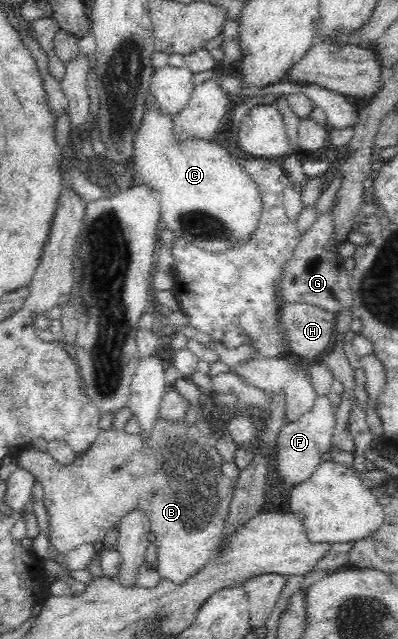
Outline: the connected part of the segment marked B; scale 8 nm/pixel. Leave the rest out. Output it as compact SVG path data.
M158 417L154 429L152 429L152 435L148 439L141 439L139 434L130 434L125 429L114 429L110 426L110 429L101 429L98 432L97 438L91 443L91 446L83 451L81 454L77 454L74 461L70 465L63 466L56 462L48 452L40 452L29 446L18 455L18 465L26 469L34 478L42 482L42 488L44 489L44 495L41 499L45 505L48 514L48 539L51 545L51 555L66 555L68 551L76 549L83 543L90 543L92 541L98 541L106 537L106 534L114 529L120 520L131 509L140 508L144 515L148 516L151 523L151 531L155 534L156 549L157 549L157 572L160 574L161 579L171 581L174 585L184 585L194 577L204 565L216 554L219 547L219 543L222 537L225 517L228 515L229 505L232 499L232 484L230 481L222 475L220 471L220 465L222 459L218 455L217 449L214 446L215 437L211 438L210 442L198 431L196 427L184 426L184 422L166 422Z

